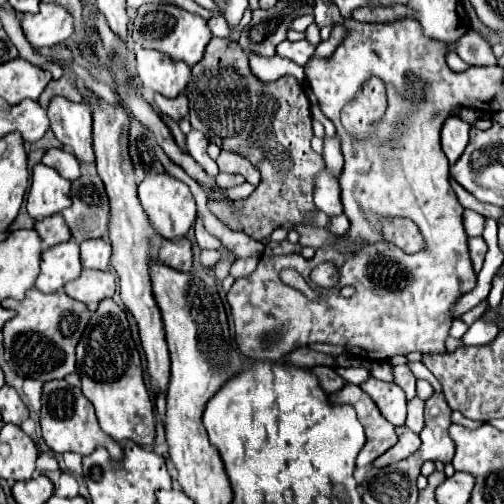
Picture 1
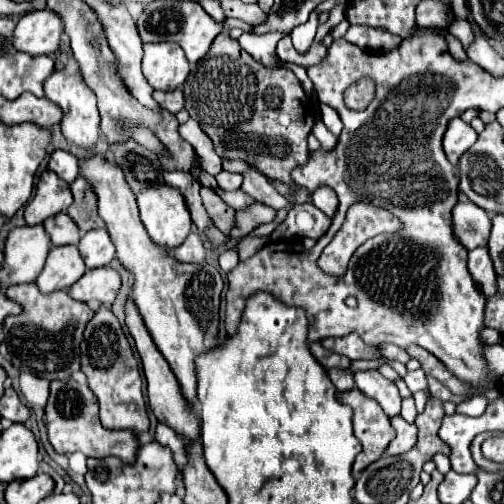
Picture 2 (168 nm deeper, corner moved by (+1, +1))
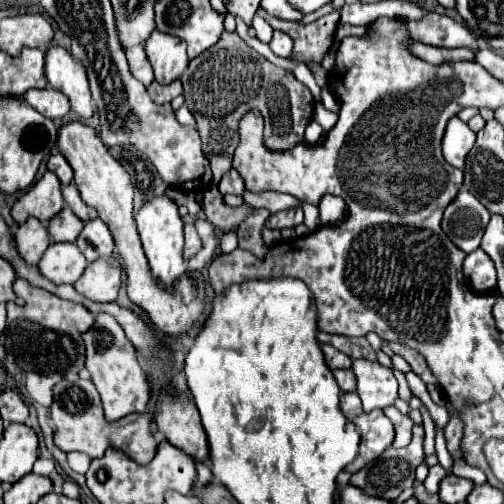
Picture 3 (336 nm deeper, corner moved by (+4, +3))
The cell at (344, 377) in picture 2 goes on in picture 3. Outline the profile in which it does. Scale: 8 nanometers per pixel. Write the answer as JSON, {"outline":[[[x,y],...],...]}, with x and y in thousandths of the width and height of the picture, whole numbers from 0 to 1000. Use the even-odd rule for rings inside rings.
{"outline":[[[669,732],[669,736],[661,736],[661,744],[665,744],[681,780],[704,776],[704,740],[696,732]]]}

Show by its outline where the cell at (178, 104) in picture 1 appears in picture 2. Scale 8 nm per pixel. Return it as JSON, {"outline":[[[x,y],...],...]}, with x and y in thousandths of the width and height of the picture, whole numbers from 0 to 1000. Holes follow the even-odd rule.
{"outline":[[[357,177],[345,181],[306,181],[306,196],[313,200],[313,208],[337,224],[353,224],[357,216],[365,216],[365,188]]]}

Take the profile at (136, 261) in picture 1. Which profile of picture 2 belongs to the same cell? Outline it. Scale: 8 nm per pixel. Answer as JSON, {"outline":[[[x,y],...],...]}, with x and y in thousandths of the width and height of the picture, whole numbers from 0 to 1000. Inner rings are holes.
{"outline":[[[258,589],[246,605],[246,617],[250,617],[250,645],[258,653],[258,665],[266,669],[270,677],[270,692],[274,692],[274,704],[282,712],[282,732],[286,732],[286,748],[294,756],[294,796],[298,796],[298,812],[306,815],[306,823],[317,831],[317,835],[329,835],[353,863],[369,863],[373,871],[389,871],[397,863],[397,839],[393,839],[393,823],[389,815],[369,800],[369,792],[361,788],[357,780],[357,764],[345,748],[345,740],[337,736],[337,724],[329,720],[329,712],[321,708],[321,700],[313,696],[313,688],[306,685],[286,637],[282,637],[282,625],[266,601],[266,593]]]}

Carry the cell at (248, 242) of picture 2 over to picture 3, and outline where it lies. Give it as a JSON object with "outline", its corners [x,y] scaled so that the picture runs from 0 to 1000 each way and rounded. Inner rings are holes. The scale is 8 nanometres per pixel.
{"outline":[[[502,415],[502,423],[486,438],[478,438],[478,446],[470,450],[474,494],[486,494],[514,514],[522,514],[534,502],[530,486],[518,474],[518,454],[534,427],[534,415]]]}

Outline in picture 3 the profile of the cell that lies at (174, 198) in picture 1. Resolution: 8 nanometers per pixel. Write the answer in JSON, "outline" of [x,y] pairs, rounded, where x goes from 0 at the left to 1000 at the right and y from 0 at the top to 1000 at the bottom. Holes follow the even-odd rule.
{"outline":[[[308,391],[296,403],[288,403],[272,427],[272,458],[280,470],[280,486],[288,498],[288,510],[296,518],[300,546],[323,562],[331,577],[343,573],[343,562],[367,542],[367,514],[363,514],[363,438],[355,431],[351,407],[335,391]]]}

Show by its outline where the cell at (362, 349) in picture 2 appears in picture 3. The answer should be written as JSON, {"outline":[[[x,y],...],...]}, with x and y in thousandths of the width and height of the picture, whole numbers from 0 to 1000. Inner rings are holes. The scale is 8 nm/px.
{"outline":[[[633,657],[629,661],[629,673],[637,681],[657,681],[665,692],[688,700],[696,712],[708,712],[708,708],[724,708],[724,712],[736,712],[744,716],[744,692],[728,681],[724,669],[685,669],[685,665],[653,665],[653,661],[641,661]]]}

